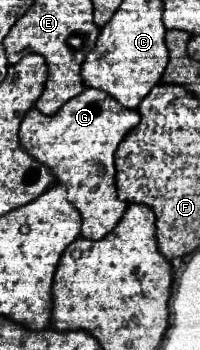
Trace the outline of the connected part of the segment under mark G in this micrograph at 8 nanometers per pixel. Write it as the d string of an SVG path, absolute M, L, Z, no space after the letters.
M84 88L82 94L74 96L68 104L64 104L56 114L46 116L38 112L36 108L30 108L28 114L22 120L20 126L20 142L26 146L26 150L36 156L42 164L54 170L56 180L62 182L68 188L68 200L78 208L82 216L82 236L90 240L100 240L104 238L124 216L128 202L120 200L116 194L116 170L114 170L114 152L122 138L140 122L140 116L136 110L128 110L120 106L112 96L104 94L102 90L96 88Z

